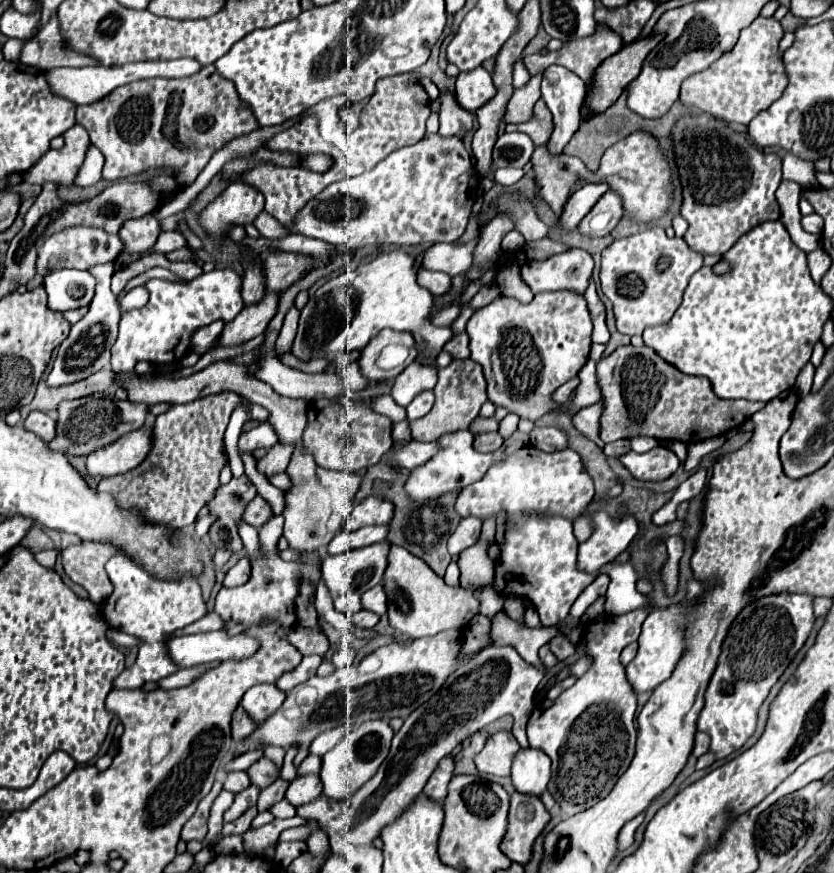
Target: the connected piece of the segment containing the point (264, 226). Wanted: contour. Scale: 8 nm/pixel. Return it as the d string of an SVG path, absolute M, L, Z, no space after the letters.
M263 211L263 213L257 217L255 227L259 229L261 237L267 237L267 239L283 239L285 235L289 235L287 231L283 231L283 225L281 225L277 219L273 219L267 211Z

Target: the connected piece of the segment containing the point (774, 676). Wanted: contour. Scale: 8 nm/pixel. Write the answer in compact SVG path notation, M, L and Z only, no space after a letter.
M775 593L745 605L731 623L721 647L717 669L705 691L705 707L699 713L697 729L711 737L709 751L723 759L737 751L755 731L757 709L775 685L779 675L787 669L793 655L803 647L815 615L811 607L813 597L795 593Z

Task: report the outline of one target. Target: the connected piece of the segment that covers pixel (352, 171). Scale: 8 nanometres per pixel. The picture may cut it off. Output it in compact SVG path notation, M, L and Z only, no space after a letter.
M415 73L393 75L377 81L373 99L367 101L359 115L359 127L349 131L349 147L345 151L349 175L361 175L373 169L389 153L417 143L425 135L425 121L431 113L431 101Z

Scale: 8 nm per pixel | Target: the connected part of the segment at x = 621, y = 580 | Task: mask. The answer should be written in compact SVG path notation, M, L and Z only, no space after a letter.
M633 563L605 565L599 573L609 573L609 598L606 598L605 612L608 615L625 615L633 609L649 605L649 599L637 591L637 573Z

